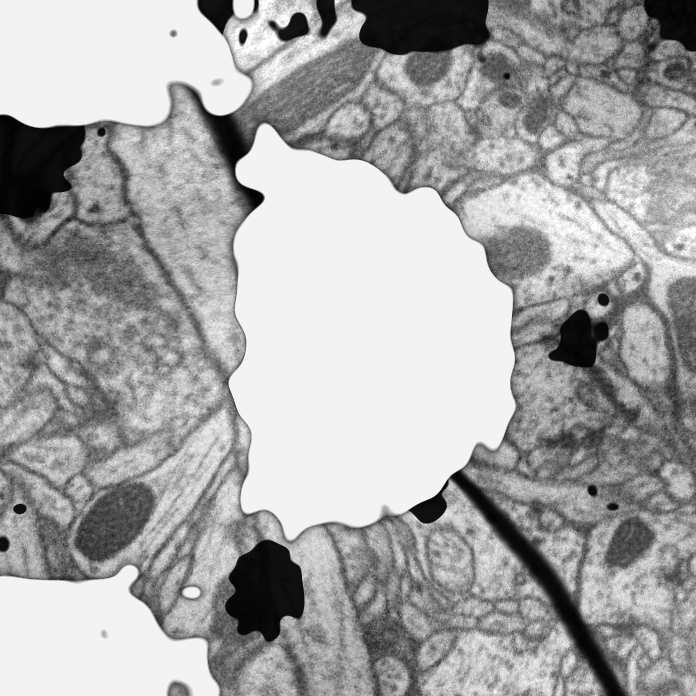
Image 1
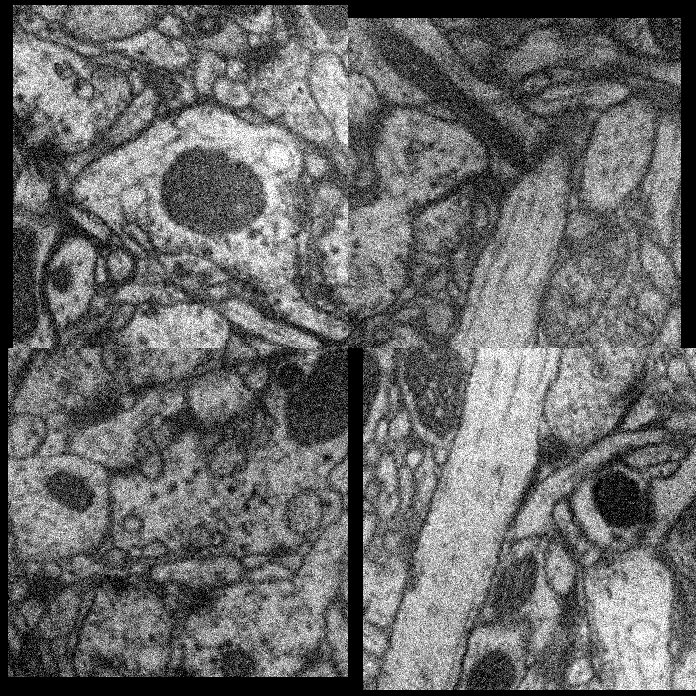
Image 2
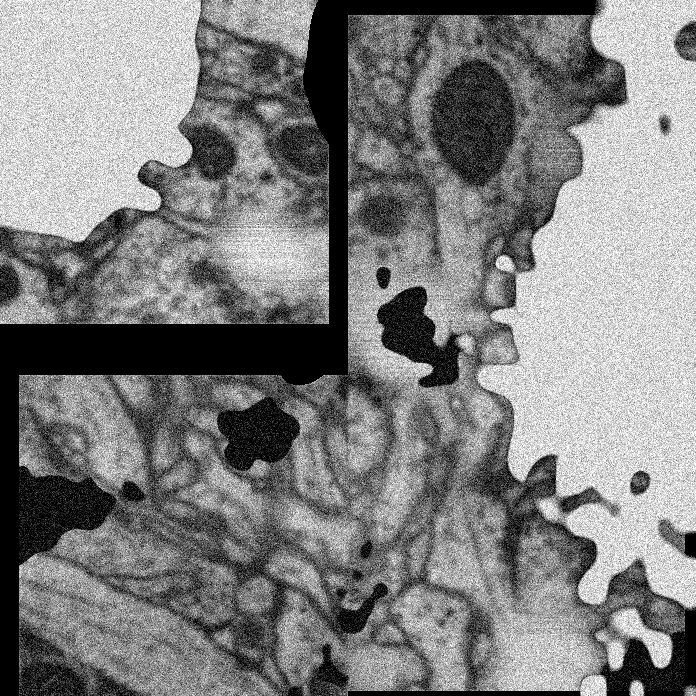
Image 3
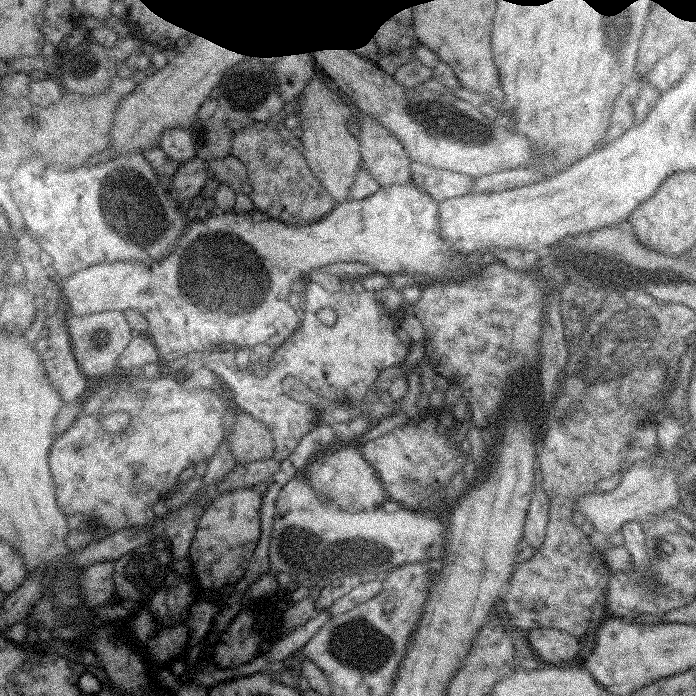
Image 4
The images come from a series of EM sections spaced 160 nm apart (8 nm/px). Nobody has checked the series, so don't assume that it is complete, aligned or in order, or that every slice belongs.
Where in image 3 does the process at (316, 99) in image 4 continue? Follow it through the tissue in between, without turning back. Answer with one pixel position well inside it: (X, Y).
(377, 668)

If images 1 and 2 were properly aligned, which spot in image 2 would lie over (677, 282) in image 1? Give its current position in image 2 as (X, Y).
(41, 216)

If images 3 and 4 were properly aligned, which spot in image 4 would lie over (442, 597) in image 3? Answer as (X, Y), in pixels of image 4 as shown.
(415, 214)

